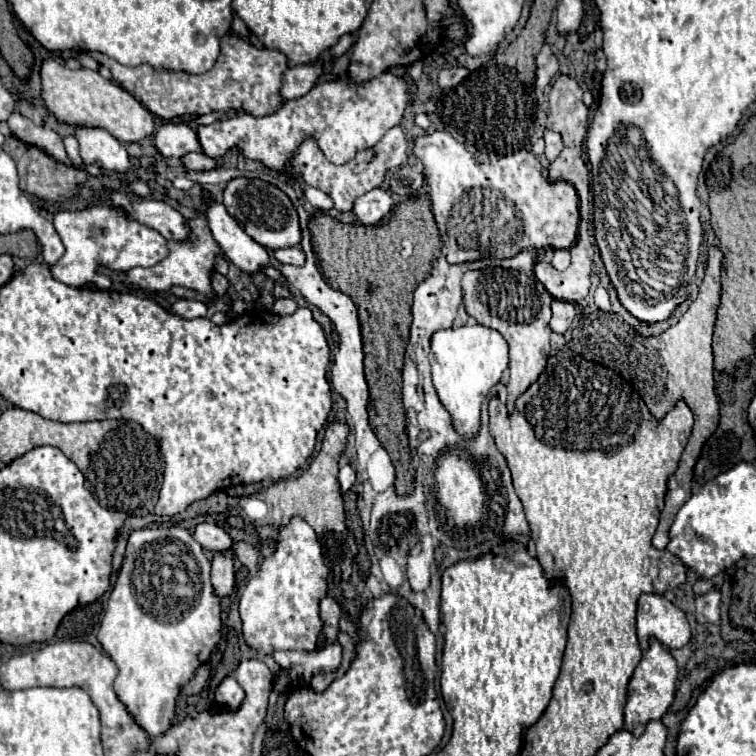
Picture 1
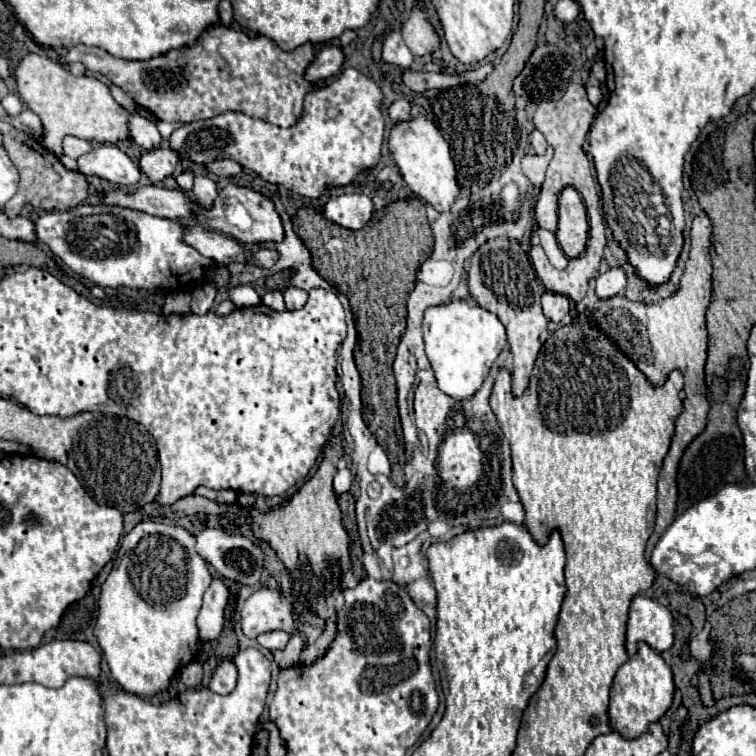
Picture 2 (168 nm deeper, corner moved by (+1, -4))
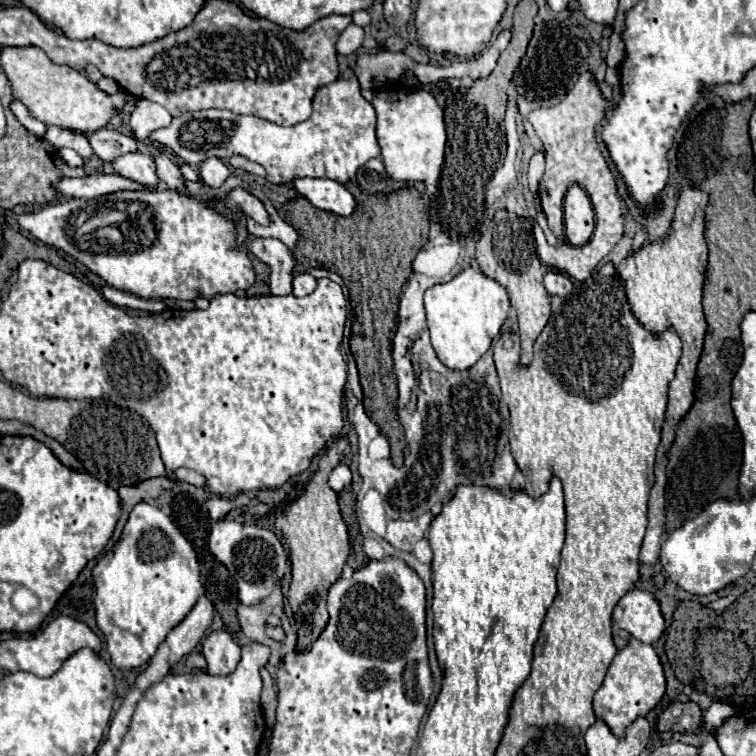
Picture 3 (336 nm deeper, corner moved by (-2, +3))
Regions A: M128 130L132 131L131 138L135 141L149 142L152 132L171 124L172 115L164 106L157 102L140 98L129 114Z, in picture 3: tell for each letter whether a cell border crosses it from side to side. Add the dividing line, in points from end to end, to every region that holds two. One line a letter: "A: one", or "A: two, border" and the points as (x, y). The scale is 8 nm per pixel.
A: one

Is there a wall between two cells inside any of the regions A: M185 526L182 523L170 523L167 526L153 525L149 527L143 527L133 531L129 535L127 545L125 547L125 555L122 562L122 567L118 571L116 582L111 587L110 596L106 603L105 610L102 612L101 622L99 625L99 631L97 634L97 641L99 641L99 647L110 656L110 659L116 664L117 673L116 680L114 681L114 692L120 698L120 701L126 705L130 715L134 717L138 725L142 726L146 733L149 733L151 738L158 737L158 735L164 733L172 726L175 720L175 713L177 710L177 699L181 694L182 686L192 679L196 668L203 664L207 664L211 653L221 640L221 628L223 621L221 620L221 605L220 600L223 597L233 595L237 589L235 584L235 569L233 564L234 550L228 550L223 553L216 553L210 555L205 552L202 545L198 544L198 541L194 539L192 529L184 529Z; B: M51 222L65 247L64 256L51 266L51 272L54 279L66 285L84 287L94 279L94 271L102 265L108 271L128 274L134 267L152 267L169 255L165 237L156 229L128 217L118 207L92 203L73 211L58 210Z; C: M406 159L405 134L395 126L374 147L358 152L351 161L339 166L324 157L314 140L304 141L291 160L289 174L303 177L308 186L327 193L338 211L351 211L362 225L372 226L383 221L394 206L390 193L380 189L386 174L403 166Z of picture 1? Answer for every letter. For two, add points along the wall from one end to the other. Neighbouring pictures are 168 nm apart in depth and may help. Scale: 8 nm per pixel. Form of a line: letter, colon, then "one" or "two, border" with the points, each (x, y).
A: two, border (210, 557), (210, 587), (212, 592), (220, 598)
B: one
C: two, border (379, 188), (375, 186), (364, 192), (353, 203), (351, 210)

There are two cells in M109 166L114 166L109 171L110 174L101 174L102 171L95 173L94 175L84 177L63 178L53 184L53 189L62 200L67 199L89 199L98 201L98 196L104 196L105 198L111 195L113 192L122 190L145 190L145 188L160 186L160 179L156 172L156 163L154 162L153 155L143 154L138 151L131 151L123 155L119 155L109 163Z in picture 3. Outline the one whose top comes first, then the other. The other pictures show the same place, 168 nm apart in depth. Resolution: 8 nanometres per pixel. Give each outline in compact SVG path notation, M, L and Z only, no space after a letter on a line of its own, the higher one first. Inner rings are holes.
M135 150L119 155L118 158L109 163L109 166L114 166L111 168L112 172L121 174L129 180L134 180L145 188L160 186L153 155L149 156Z
M109 171L110 174L101 174L84 177L63 178L53 184L53 189L62 200L89 199L98 201L98 196L105 198L113 192L122 190L145 190L145 186L134 180L124 178L121 174Z

